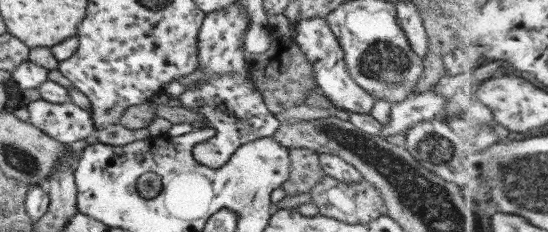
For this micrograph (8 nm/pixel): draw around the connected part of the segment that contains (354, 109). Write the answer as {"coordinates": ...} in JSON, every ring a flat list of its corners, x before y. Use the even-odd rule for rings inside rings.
{"coordinates":[[316,16,315,18,302,19,296,23,294,41,299,44,301,51,307,57,307,61,313,65,315,81,321,89,321,94,333,103,331,113,336,109,340,109,348,113,371,114,371,107,375,104,375,98,363,88,360,88,349,75,349,71,345,67,343,49,335,39,333,31,329,29,325,17]]}

